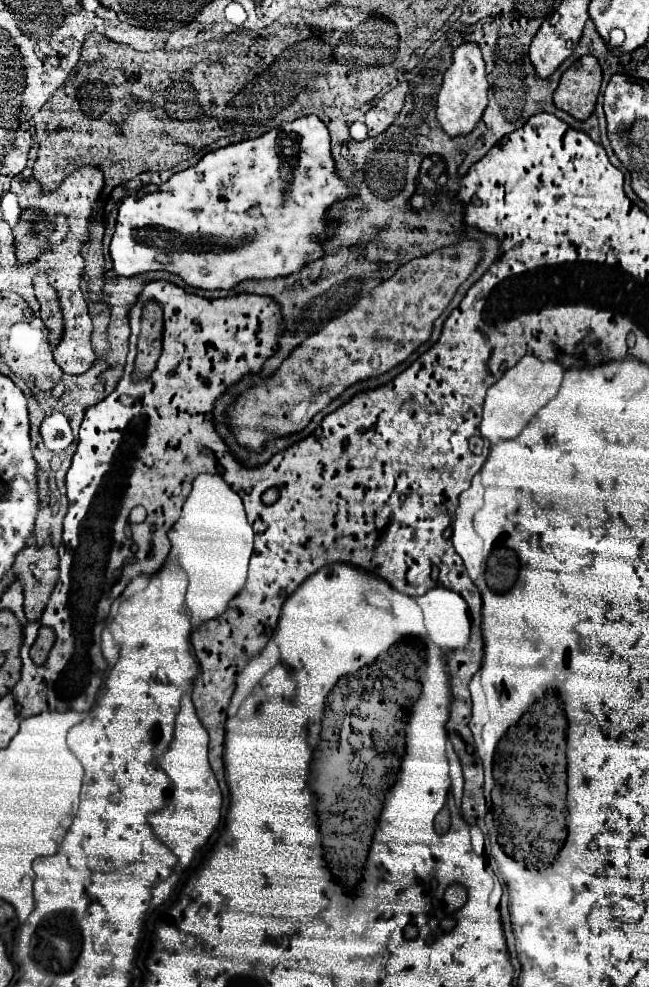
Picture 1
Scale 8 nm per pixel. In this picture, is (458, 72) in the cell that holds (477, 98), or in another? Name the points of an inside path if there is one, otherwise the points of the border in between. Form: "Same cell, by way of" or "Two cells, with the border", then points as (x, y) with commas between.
Same cell, by way of (465, 86)

